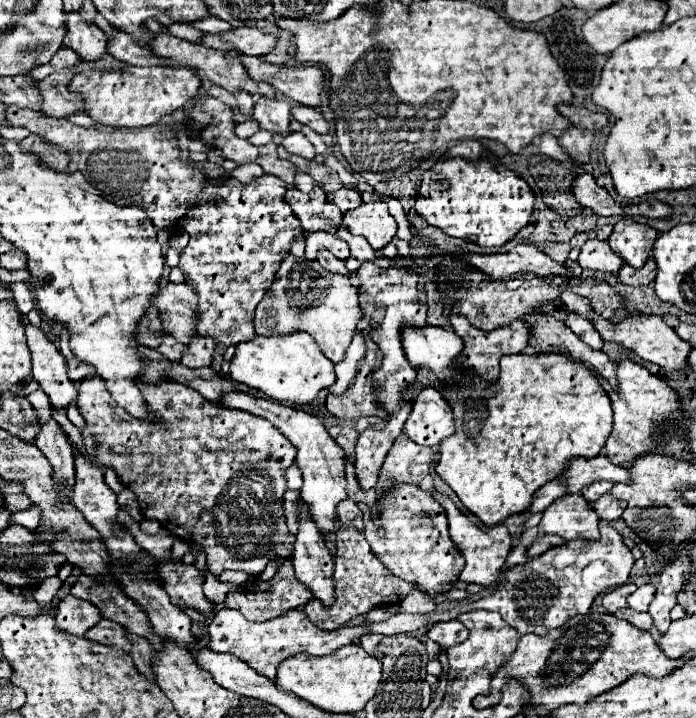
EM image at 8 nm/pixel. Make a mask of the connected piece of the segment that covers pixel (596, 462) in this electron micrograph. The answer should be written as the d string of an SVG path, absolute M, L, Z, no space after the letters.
M598 454L596 458L574 458L568 466L568 470L560 476L566 478L568 490L572 494L578 494L584 486L596 482L596 480L610 480L610 482L630 482L630 474L622 466L614 466L606 456Z

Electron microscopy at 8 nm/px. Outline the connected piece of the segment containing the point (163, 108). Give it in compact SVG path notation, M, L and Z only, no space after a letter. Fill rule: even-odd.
M128 66L126 70L118 72L104 72L104 70L84 70L72 78L68 84L68 90L78 92L84 100L84 112L96 122L96 124L106 124L114 128L144 128L156 124L162 116L172 114L178 108L184 108L200 88L200 78L196 76L194 70L190 68L138 68L138 66Z

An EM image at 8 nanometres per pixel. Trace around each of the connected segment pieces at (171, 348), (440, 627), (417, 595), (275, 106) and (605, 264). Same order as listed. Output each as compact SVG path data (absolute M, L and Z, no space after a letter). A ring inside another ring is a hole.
M164 334L164 336L160 336L160 340L162 340L162 344L158 346L158 352L160 354L164 354L168 360L172 360L172 362L180 362L182 360L182 356L184 356L184 344L178 344L170 334Z
M450 620L450 622L440 622L440 624L432 626L432 628L426 632L426 636L428 636L430 640L434 640L436 644L448 648L448 646L452 646L452 644L464 642L464 640L468 638L468 628L466 628L462 622L458 622L458 620Z
M412 590L412 592L400 602L400 606L402 606L402 612L430 614L430 612L434 612L434 608L436 608L436 600L430 598L430 596L426 596L426 594L420 592L420 590Z
M276 96L274 100L270 100L270 98L260 98L258 102L256 102L256 106L254 106L254 120L260 124L260 128L262 130L268 130L268 132L272 132L272 134L290 134L292 130L290 130L290 102L288 100L284 100L284 96Z
M588 240L582 246L578 264L582 268L588 268L588 270L602 270L602 272L616 274L622 268L624 260L620 260L620 256L614 254L606 242L602 242L602 240Z

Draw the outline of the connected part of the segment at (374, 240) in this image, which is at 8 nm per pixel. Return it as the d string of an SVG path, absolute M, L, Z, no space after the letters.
M382 200L364 202L360 208L346 212L344 226L352 234L364 236L374 250L384 248L396 236L396 220Z

